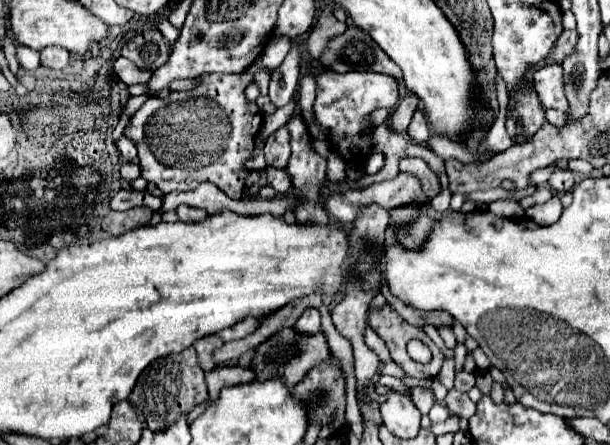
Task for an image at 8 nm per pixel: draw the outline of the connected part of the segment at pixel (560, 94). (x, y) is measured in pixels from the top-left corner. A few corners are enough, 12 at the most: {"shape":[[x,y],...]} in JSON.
{"shape":[[562,66],[536,70],[534,84],[544,108],[568,110]]}

